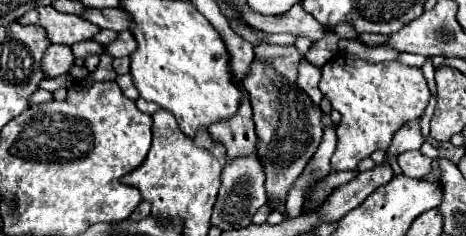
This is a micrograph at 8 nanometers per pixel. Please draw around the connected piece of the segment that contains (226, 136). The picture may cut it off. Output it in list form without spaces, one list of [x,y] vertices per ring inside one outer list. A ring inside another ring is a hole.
[[[242,92],[240,108],[238,112],[222,122],[214,122],[212,128],[208,128],[212,138],[222,142],[226,146],[228,160],[236,156],[248,156],[256,150],[256,132],[254,132],[254,122],[252,122],[252,108],[248,94]]]

